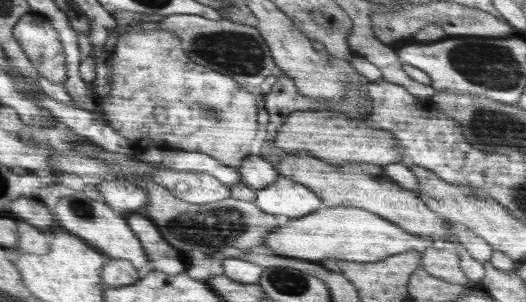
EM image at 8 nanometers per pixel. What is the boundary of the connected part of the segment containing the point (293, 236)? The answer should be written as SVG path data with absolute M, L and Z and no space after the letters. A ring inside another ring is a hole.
M321 206L320 210L303 217L289 218L265 238L265 244L274 250L274 255L300 258L317 263L324 258L350 262L373 263L392 255L408 251L423 253L432 243L432 238L414 236L393 221L353 206Z

